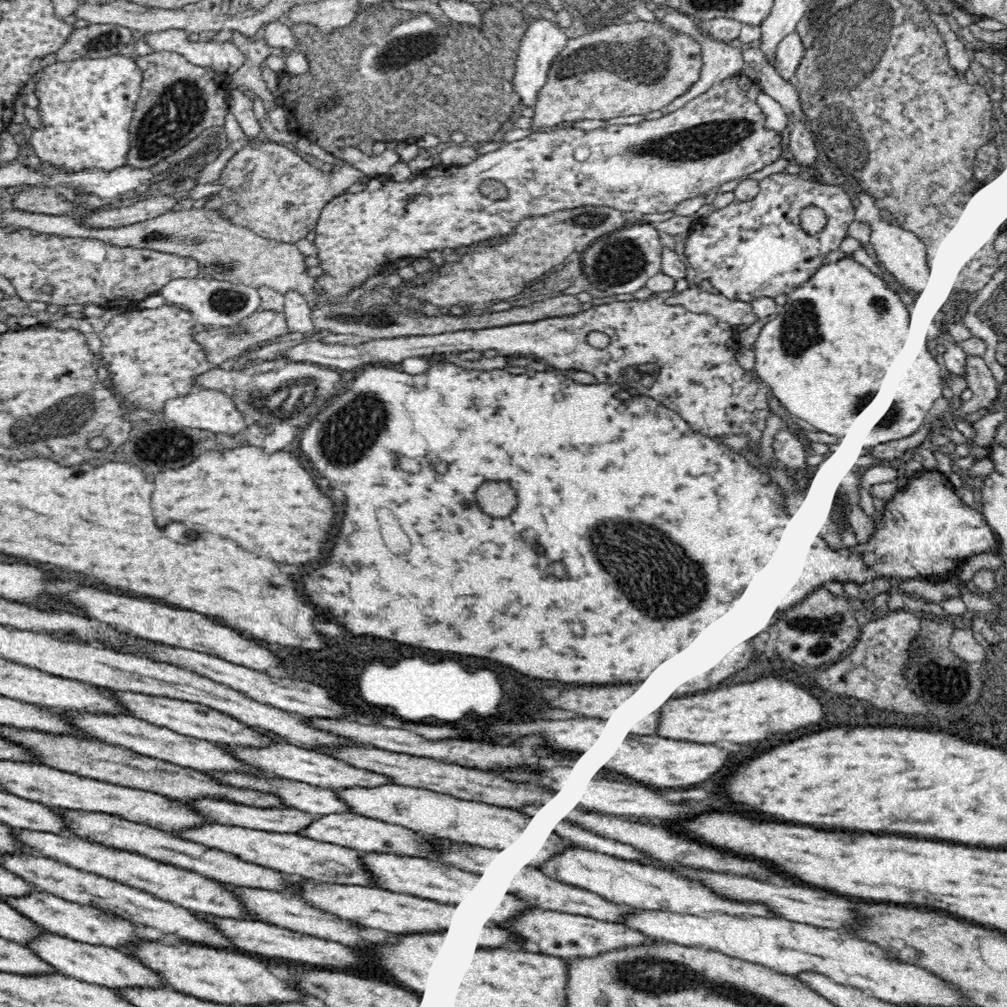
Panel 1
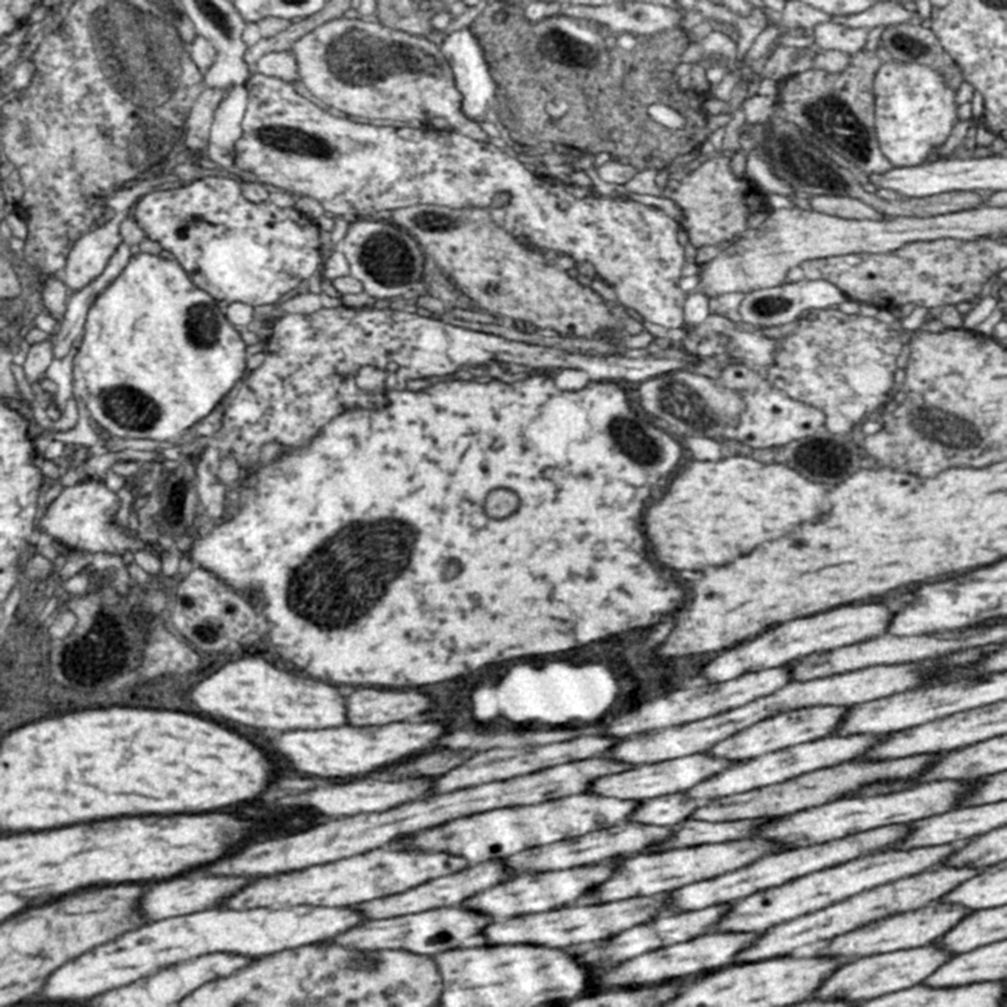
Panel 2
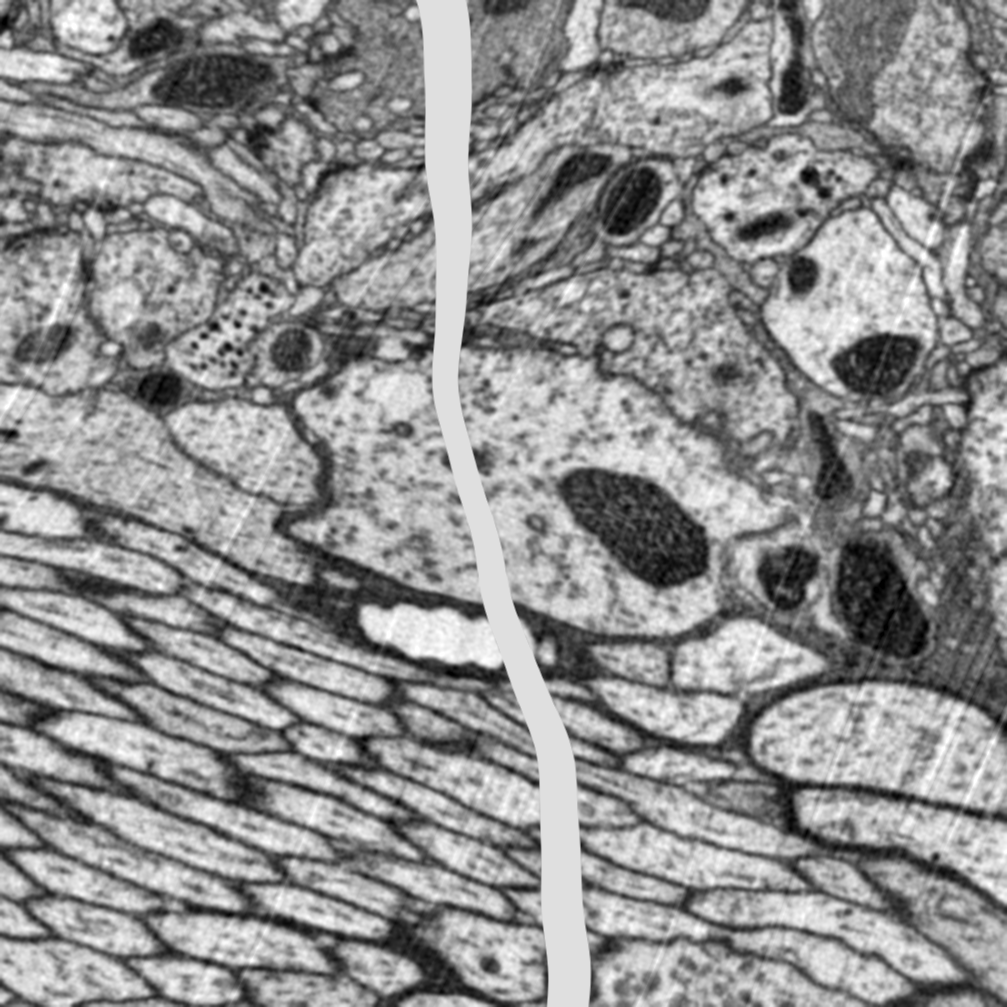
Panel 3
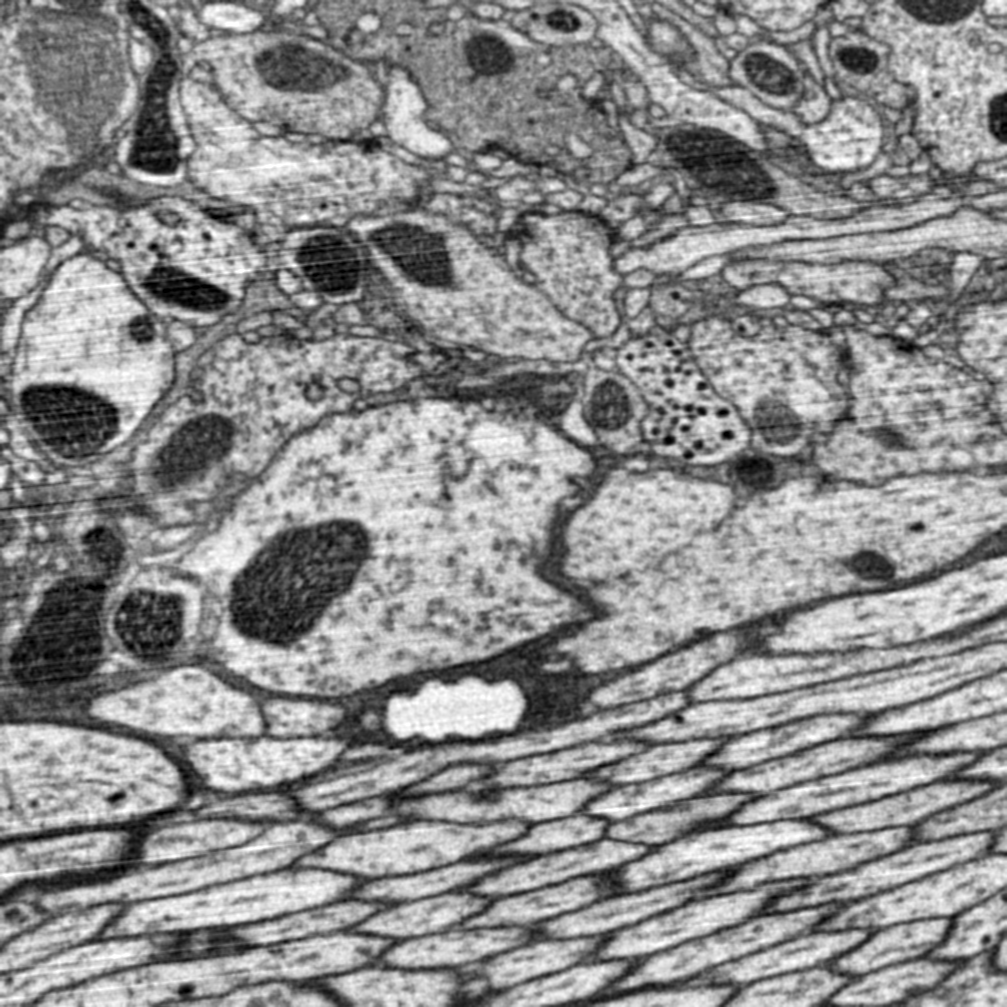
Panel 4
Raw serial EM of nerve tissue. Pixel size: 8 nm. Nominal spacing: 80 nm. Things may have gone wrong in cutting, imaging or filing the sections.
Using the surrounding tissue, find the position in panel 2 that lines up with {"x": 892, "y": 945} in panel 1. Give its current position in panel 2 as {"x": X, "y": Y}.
{"x": 136, "y": 929}

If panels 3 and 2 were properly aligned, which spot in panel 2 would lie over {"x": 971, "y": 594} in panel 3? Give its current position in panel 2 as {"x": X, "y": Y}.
{"x": 23, "y": 617}

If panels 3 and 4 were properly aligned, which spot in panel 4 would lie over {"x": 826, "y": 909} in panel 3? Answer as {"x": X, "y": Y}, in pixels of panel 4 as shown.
{"x": 109, "y": 951}

